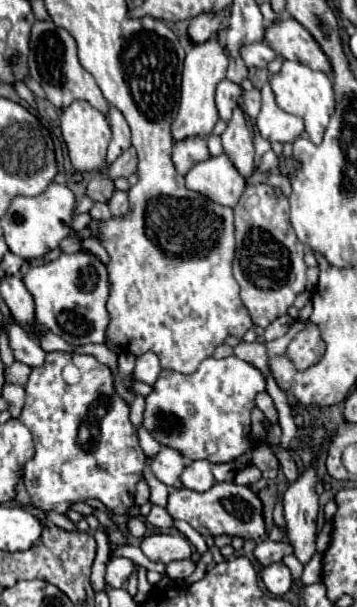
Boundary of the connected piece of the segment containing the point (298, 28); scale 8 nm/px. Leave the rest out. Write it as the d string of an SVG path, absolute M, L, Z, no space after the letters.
M296 19L270 23L266 27L266 43L284 59L300 61L310 69L332 77L332 63L328 61L328 55L320 49L320 45L316 45L316 39Z

